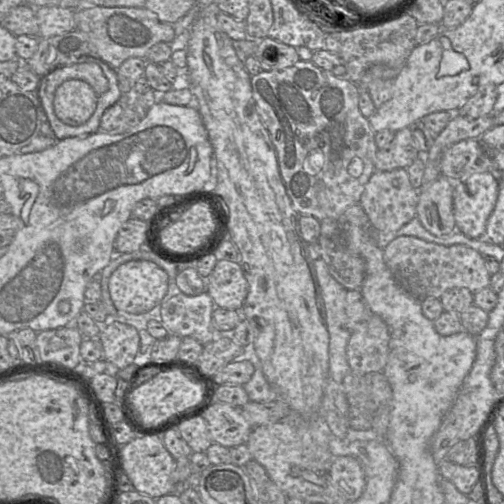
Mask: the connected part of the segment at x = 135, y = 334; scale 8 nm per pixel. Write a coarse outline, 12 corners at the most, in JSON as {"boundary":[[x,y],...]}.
{"boundary":[[119,321],[101,323],[103,359],[119,369],[140,352],[140,332]]}

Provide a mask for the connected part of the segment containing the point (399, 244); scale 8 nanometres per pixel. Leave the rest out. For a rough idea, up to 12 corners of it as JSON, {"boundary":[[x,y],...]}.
{"boundary":[[399,237],[382,250],[419,301],[489,288],[486,258]]}

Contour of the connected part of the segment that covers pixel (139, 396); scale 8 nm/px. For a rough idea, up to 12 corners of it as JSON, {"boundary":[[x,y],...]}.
{"boundary":[[179,370],[136,388],[145,426],[172,423],[206,406],[209,392]]}

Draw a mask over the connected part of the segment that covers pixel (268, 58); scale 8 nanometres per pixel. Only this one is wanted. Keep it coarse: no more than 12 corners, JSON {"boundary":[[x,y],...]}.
{"boundary":[[259,40],[253,55],[262,70],[280,70],[300,60],[295,47]]}

